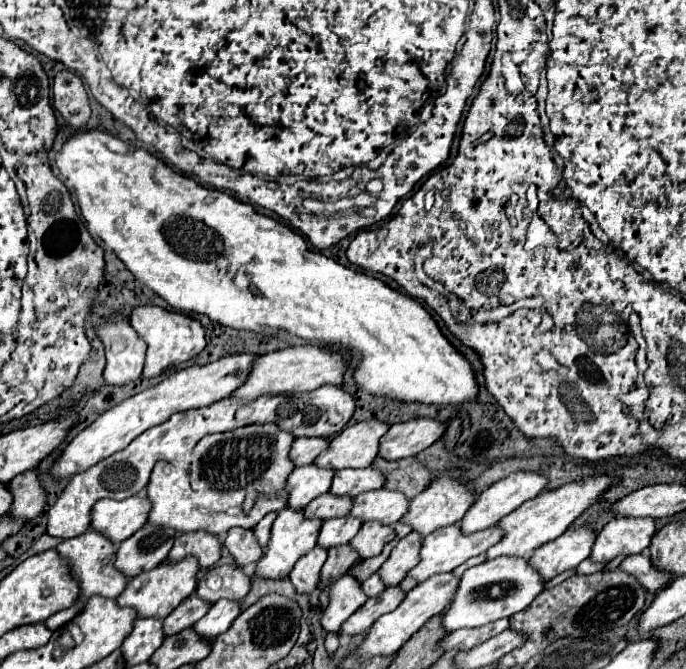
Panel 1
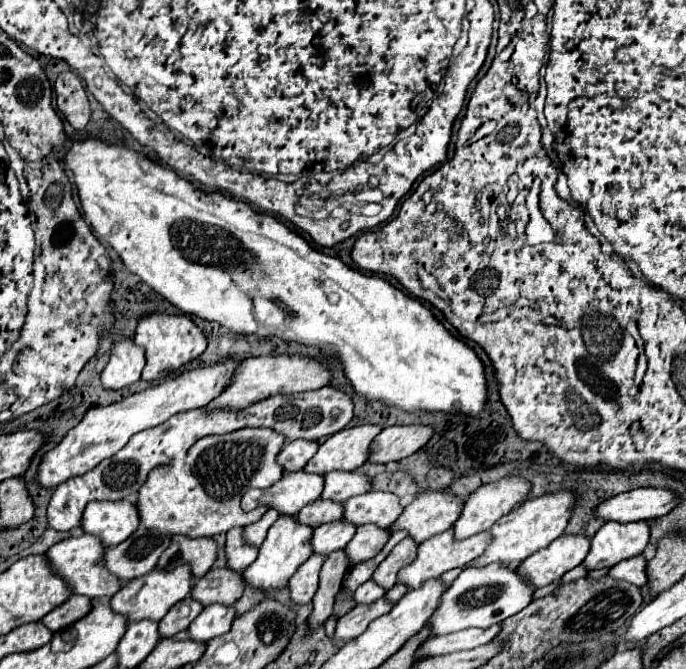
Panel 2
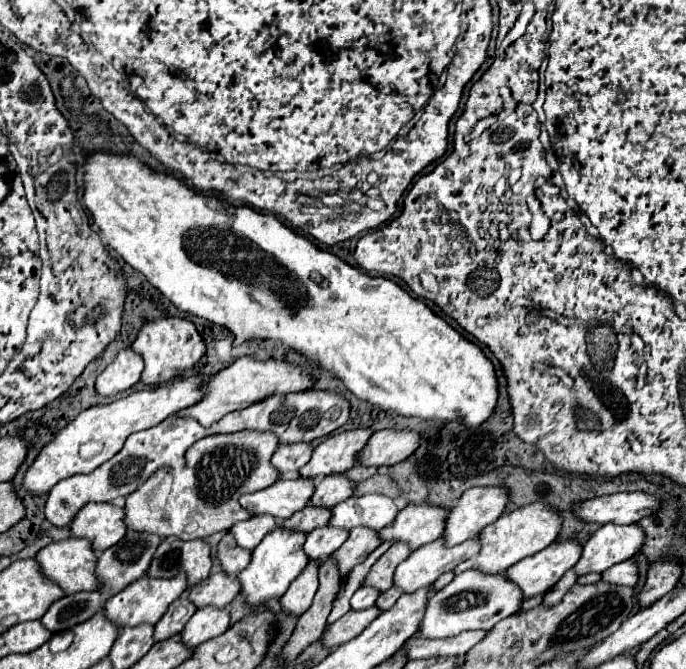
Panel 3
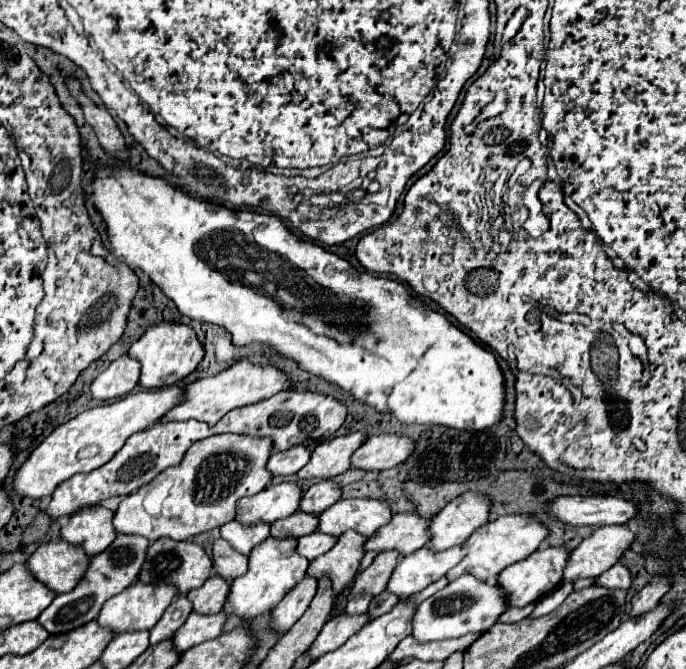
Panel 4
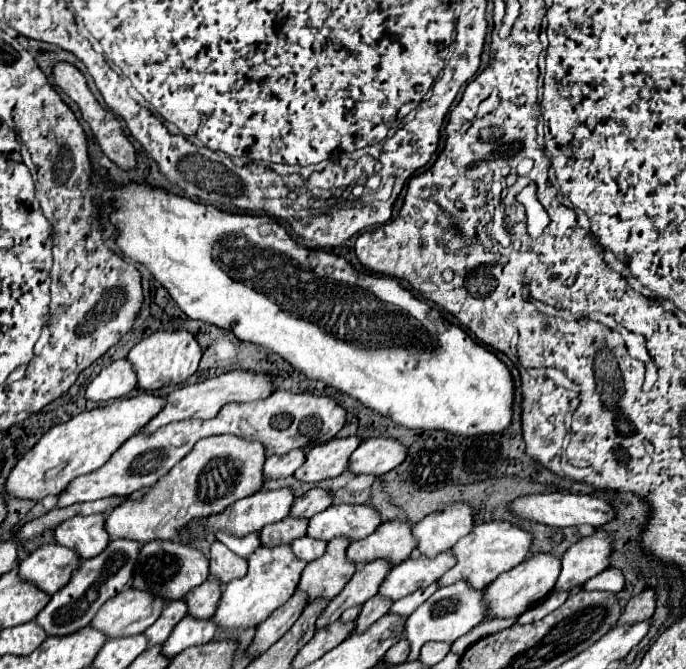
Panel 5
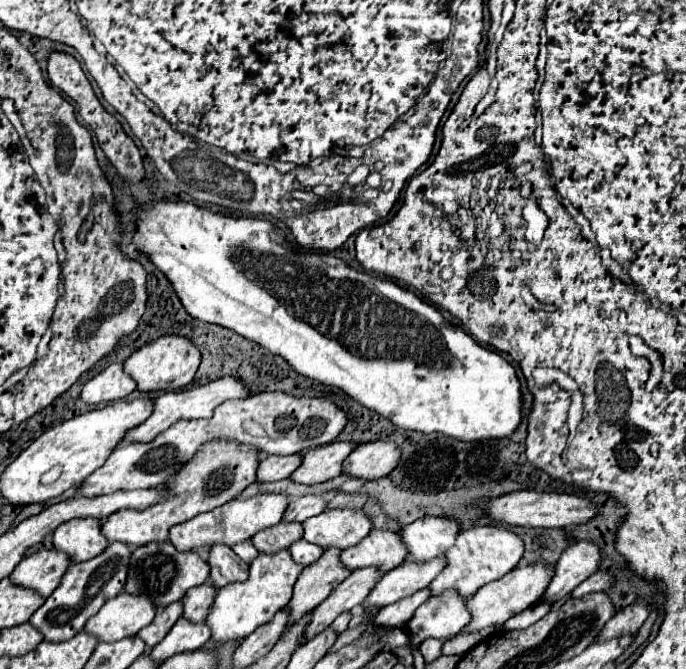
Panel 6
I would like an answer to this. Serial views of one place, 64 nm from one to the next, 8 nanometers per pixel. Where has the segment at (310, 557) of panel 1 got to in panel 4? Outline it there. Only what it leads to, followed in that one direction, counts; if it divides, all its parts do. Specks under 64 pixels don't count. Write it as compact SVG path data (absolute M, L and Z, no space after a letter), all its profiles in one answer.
M306 576L302 582L298 582L298 586L294 586L294 590L290 590L290 594L286 594L286 598L282 598L272 612L272 620L278 630L290 630L300 620L316 594L316 586L316 578Z

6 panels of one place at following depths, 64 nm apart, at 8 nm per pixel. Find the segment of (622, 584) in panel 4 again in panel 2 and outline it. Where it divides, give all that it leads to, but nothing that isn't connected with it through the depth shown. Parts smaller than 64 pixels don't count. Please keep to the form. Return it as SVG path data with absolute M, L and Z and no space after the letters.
M640 554L640 556L634 556L634 558L622 560L616 566L612 566L610 576L618 578L618 580L632 582L636 586L646 586L646 582L648 582L648 578L646 578L646 558Z

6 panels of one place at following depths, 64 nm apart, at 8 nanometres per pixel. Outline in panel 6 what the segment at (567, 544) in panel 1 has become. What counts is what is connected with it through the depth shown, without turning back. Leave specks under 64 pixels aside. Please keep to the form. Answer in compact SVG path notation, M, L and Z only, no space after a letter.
M548 562L526 564L526 566L516 566L514 570L510 570L510 574L504 574L500 580L494 580L492 584L482 586L468 602L472 622L466 626L464 632L482 630L482 628L494 626L494 624L504 624L514 614L534 606L542 598L546 586L550 584L552 574L554 574L554 564L548 564Z

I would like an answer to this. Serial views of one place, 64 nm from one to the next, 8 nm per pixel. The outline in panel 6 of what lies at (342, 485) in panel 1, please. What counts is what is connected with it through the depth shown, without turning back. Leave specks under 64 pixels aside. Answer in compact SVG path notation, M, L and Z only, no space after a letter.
M308 494L308 496L296 498L296 500L292 500L288 504L284 520L286 522L304 522L304 520L308 520L308 518L324 512L324 508L326 508L326 498L324 496Z

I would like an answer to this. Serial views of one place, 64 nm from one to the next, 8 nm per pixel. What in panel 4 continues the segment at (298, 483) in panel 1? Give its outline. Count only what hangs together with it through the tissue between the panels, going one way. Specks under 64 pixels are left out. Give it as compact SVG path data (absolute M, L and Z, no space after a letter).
M296 482L270 484L254 496L244 496L238 500L238 522L256 524L256 522L276 522L298 510L304 490Z

